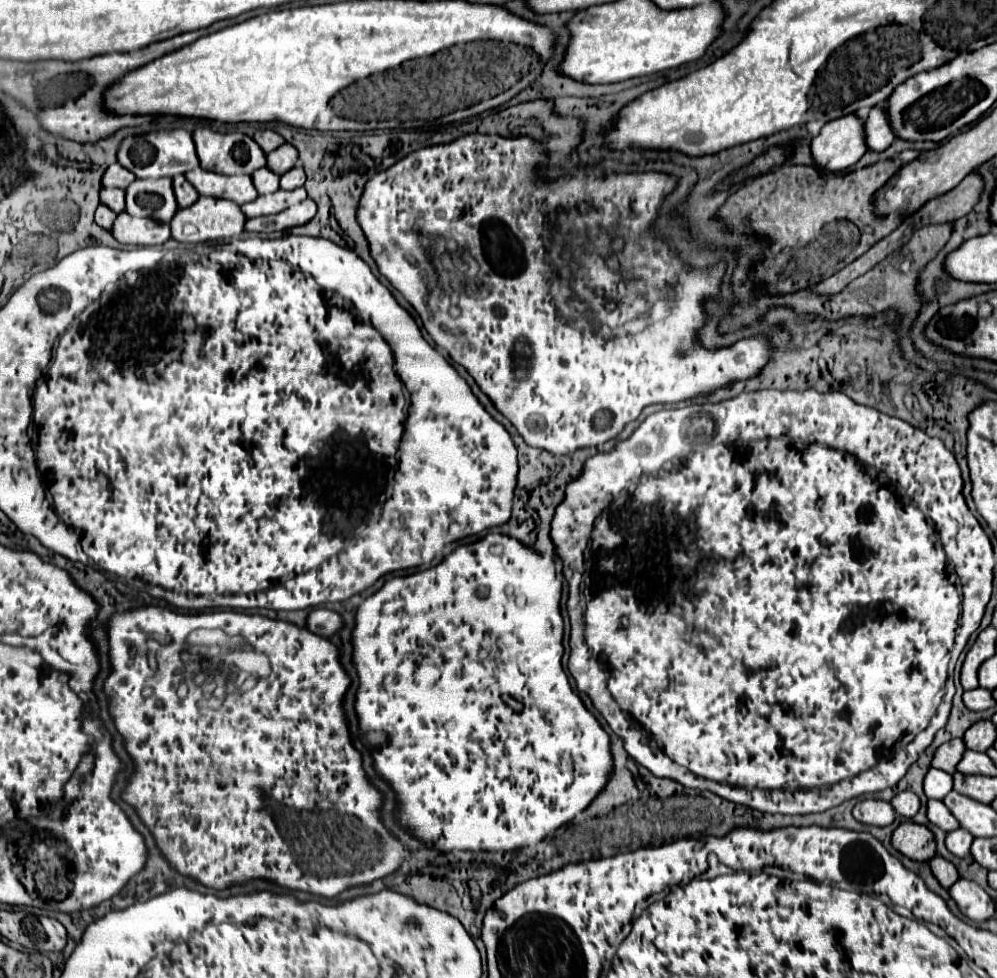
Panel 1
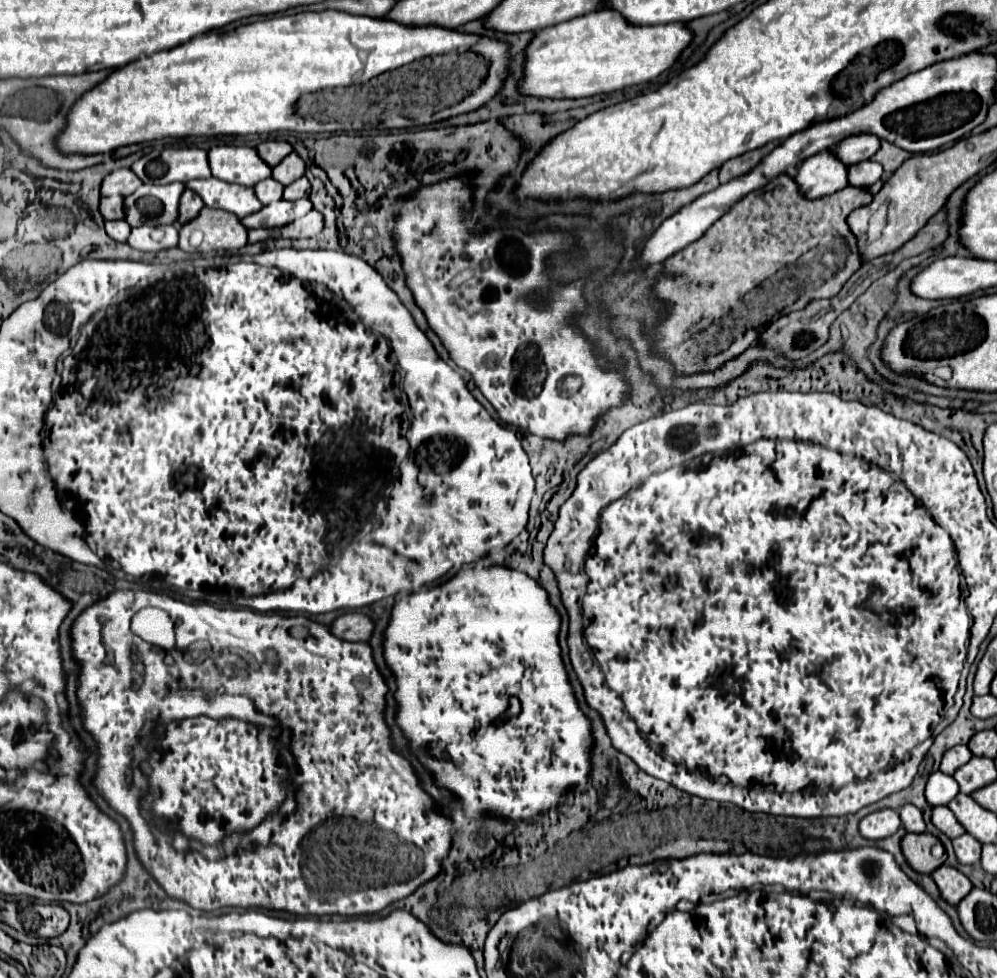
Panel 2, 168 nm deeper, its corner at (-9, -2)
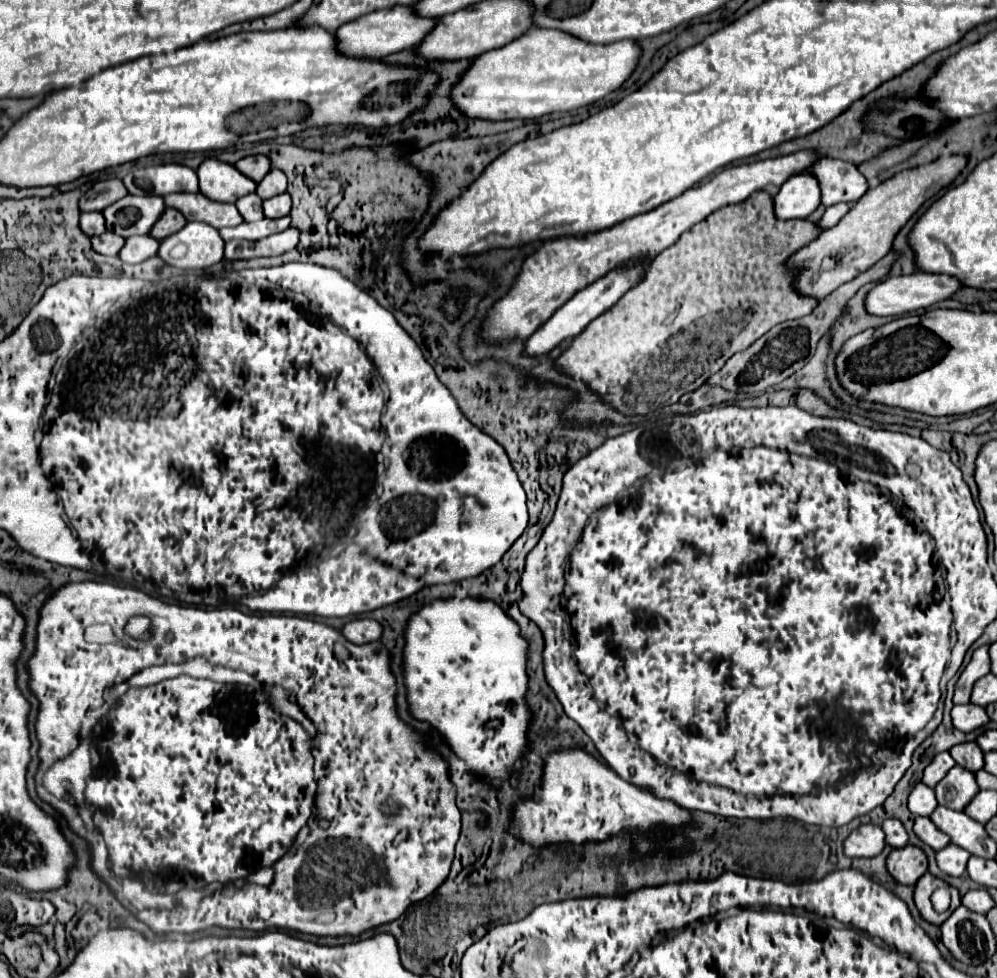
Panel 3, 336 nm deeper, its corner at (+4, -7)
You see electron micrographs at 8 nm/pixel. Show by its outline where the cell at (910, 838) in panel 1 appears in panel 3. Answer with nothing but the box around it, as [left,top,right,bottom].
[887,846,927,886]

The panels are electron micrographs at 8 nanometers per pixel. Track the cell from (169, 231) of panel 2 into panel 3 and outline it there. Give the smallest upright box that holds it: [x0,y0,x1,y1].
[119,236,159,264]

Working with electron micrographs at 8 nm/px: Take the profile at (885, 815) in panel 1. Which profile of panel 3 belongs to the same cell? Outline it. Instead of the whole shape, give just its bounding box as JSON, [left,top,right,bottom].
[843,824,885,858]

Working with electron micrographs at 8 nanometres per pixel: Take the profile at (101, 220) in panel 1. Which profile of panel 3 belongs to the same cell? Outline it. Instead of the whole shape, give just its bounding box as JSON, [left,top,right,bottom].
[91,232,125,256]

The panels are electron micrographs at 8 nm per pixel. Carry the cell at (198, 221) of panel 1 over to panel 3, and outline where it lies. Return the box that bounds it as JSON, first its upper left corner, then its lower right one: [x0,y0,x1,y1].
[159,222,223,270]

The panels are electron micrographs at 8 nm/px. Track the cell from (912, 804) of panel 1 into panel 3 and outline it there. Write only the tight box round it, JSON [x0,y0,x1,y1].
[881,818,907,848]

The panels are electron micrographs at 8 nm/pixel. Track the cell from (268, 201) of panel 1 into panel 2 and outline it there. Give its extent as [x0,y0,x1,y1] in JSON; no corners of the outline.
[242,199,312,229]

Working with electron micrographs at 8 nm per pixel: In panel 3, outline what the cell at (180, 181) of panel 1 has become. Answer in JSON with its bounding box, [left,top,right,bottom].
[149,208,187,240]

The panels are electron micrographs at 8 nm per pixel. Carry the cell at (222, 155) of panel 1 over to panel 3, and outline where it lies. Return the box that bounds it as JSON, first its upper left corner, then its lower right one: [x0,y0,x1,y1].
[199,160,257,202]

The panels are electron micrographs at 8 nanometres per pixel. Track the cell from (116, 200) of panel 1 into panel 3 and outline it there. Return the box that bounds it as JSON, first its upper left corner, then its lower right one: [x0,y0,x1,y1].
[79,212,105,238]

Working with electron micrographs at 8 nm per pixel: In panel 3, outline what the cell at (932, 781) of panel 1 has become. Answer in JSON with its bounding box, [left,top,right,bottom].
[909,784,937,816]

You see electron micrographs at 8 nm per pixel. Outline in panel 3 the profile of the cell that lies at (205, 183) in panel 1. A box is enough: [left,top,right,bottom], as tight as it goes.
[163,192,243,230]

